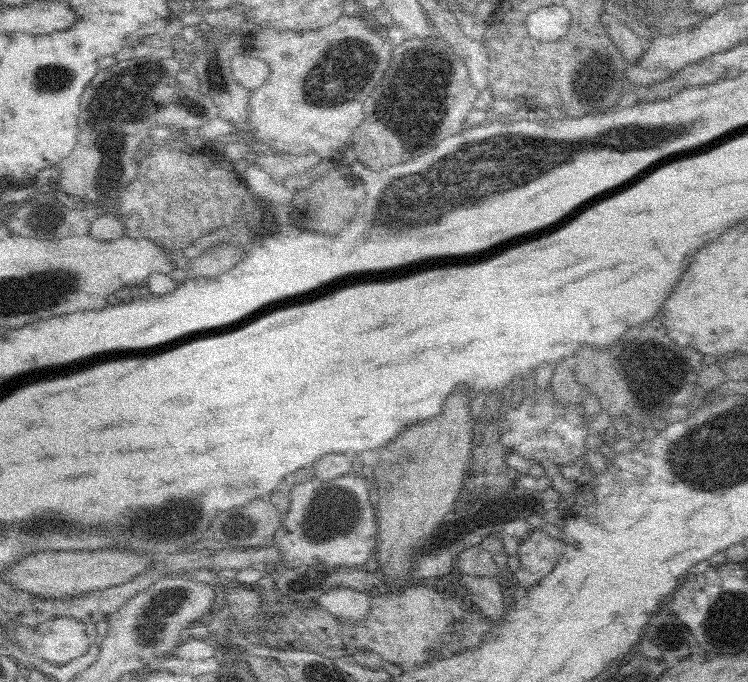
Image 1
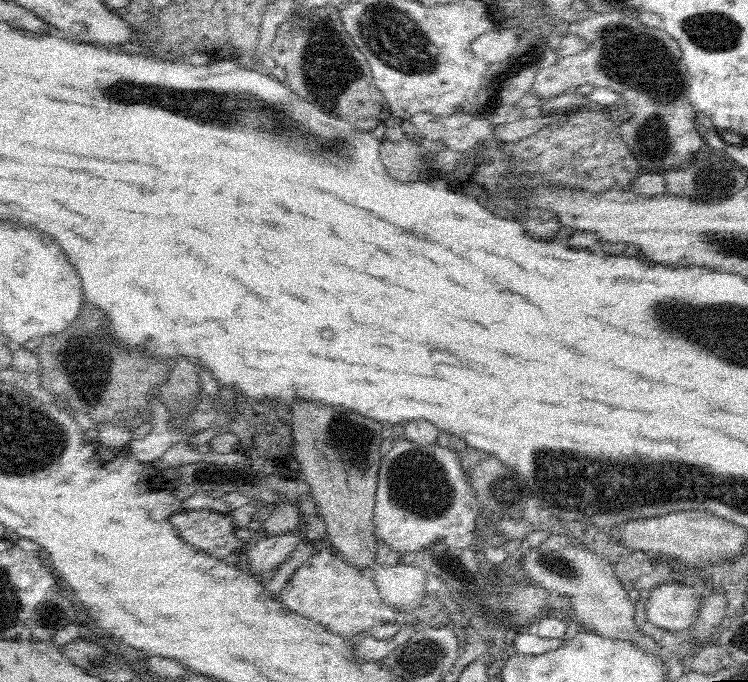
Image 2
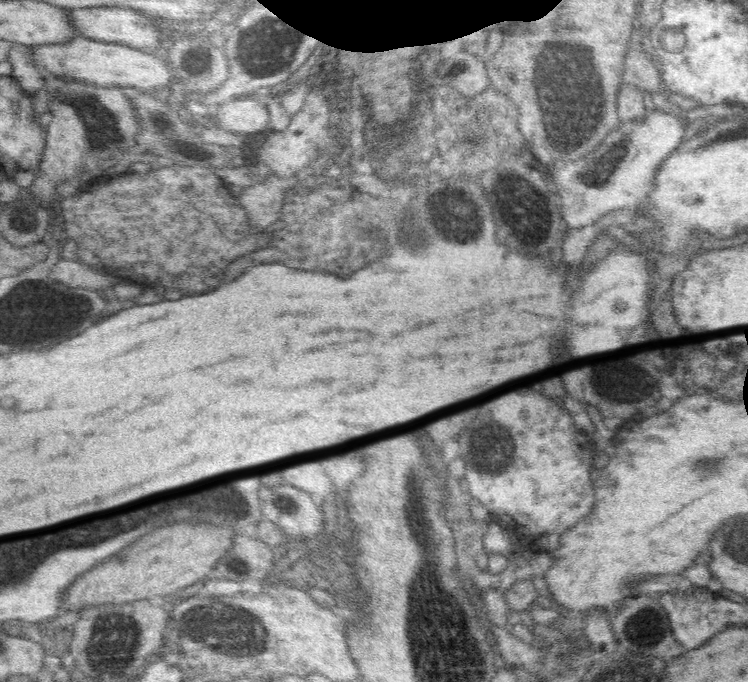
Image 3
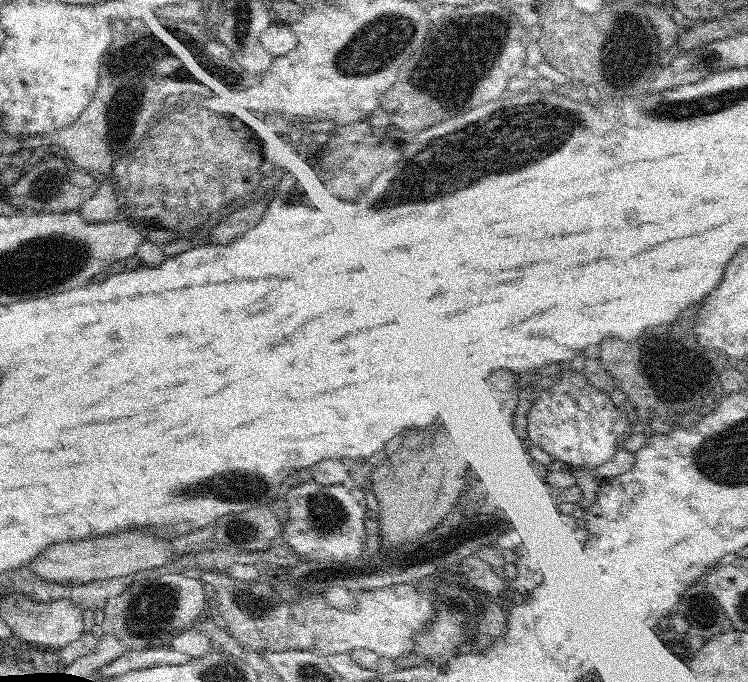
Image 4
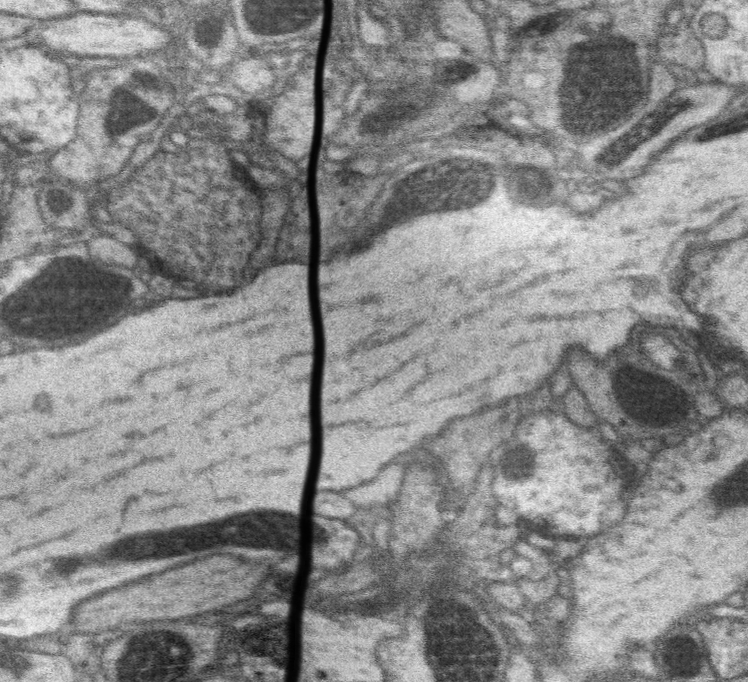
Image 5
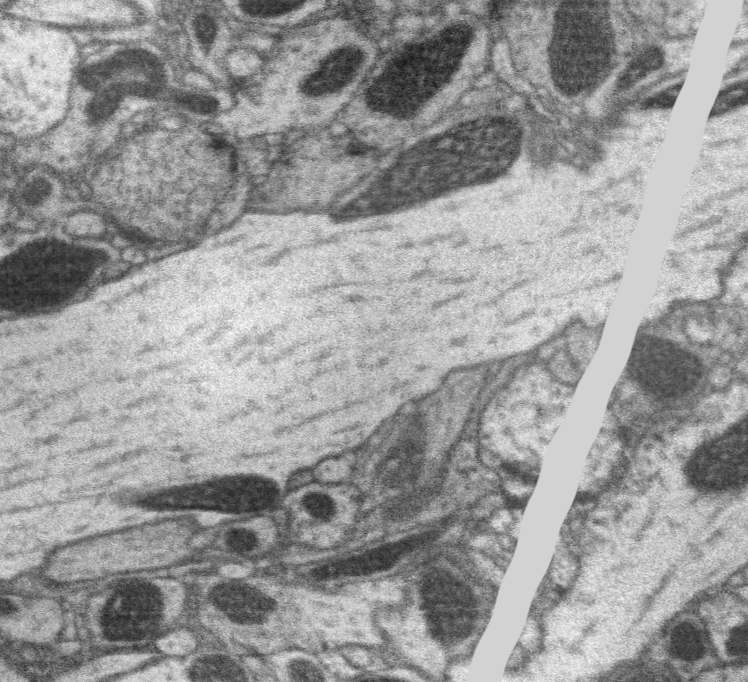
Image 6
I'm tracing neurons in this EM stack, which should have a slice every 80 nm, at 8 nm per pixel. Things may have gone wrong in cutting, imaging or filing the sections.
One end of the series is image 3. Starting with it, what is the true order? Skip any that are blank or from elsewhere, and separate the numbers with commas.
3, 5, 6, 4, 1, 2

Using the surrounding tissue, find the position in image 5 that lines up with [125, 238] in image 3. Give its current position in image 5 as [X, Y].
[155, 216]

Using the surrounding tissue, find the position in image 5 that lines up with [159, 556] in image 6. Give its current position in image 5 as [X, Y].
[191, 605]

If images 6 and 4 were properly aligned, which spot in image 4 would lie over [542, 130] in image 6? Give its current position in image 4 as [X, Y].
[581, 124]

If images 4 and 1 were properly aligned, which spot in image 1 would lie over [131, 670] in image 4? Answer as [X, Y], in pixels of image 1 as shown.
[131, 681]

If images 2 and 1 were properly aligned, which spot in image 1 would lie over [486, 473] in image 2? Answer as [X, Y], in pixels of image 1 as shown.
[260, 513]

